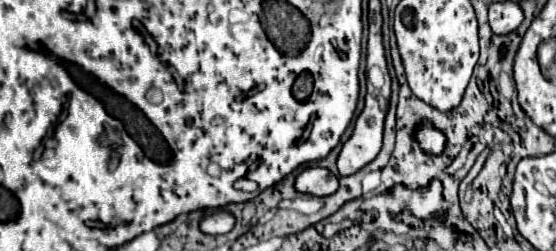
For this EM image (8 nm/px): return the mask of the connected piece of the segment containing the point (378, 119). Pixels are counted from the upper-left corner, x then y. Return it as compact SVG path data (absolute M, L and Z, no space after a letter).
M368 49L368 69L370 67L382 67L382 75L384 75L384 85L382 87L374 87L372 83L368 83L368 93L366 93L366 105L364 111L360 113L360 117L356 119L354 125L354 133L352 137L344 143L340 157L338 157L338 173L342 177L356 173L358 169L362 169L364 165L368 165L370 161L376 159L376 155L382 149L382 127L384 127L384 117L388 113L388 105L390 105L390 75L386 69L386 57L384 57L384 49Z

